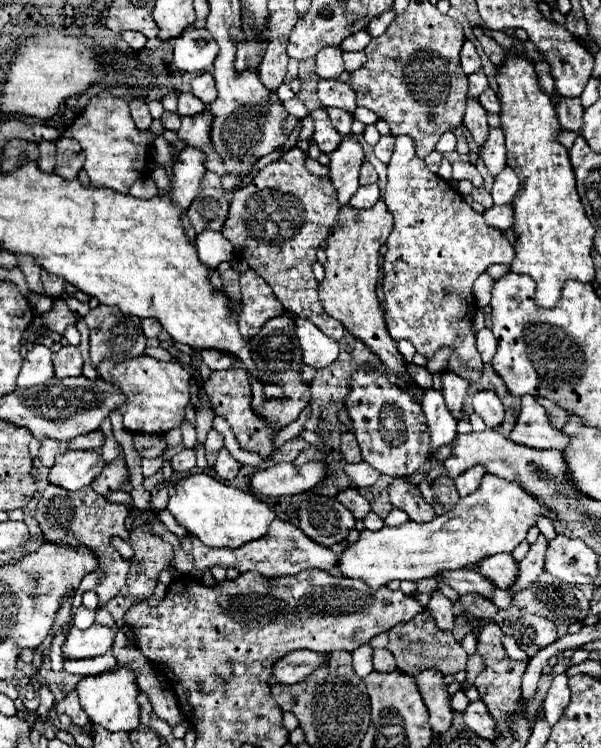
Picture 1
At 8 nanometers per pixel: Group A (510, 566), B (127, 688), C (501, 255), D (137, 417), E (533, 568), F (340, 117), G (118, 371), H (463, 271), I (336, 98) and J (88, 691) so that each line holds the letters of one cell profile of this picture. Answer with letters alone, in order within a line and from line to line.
A
B J
C H
D G
E
F
I

